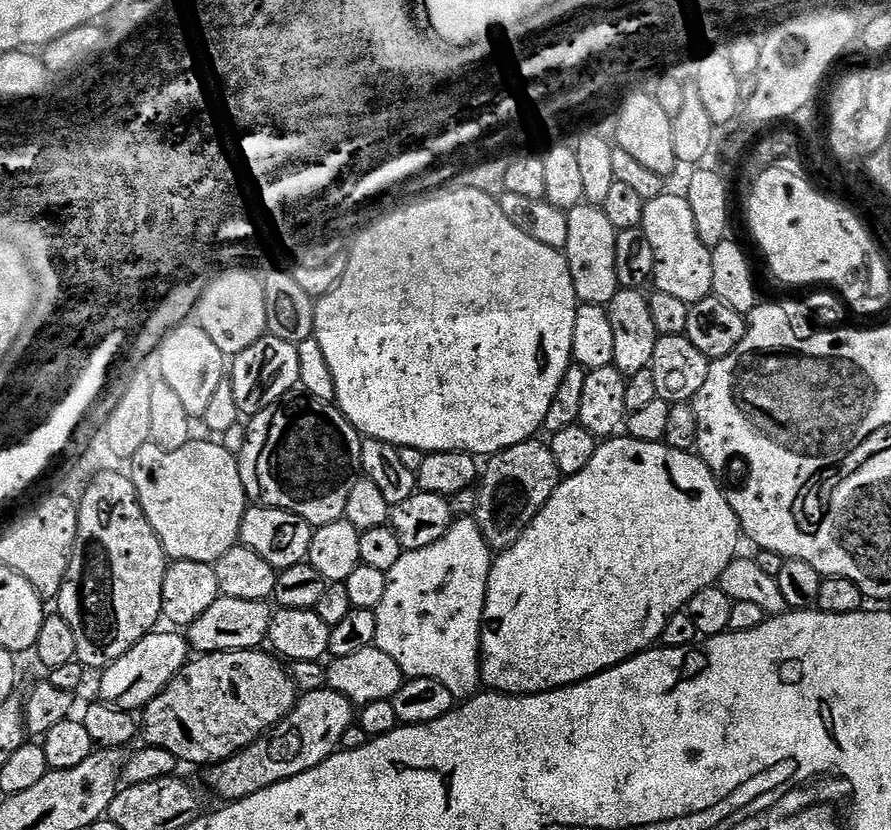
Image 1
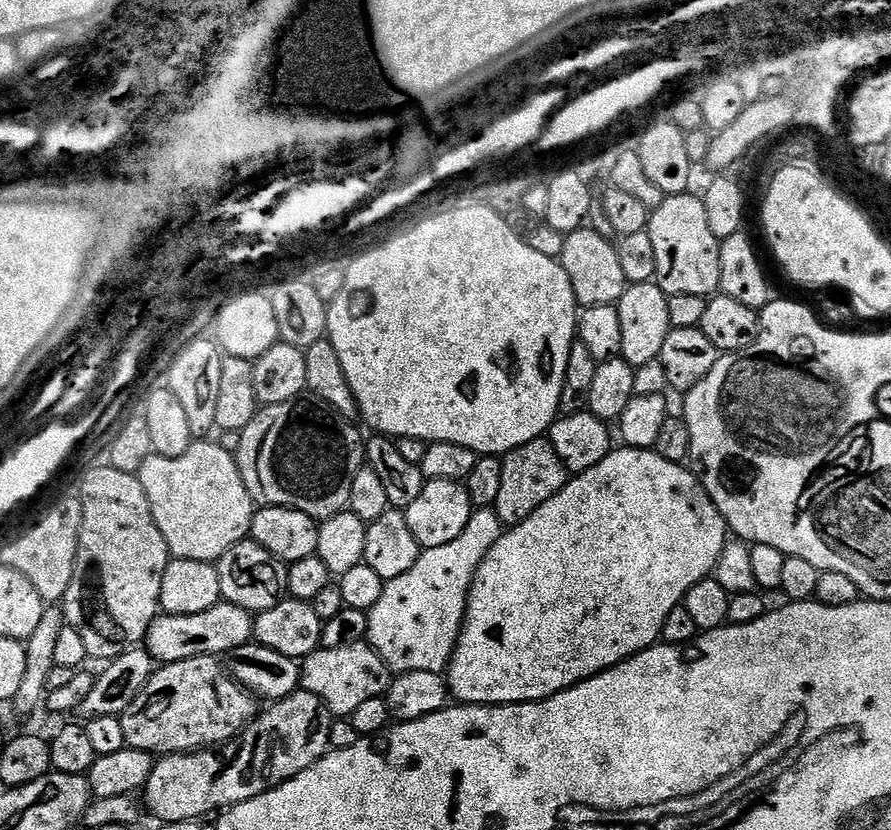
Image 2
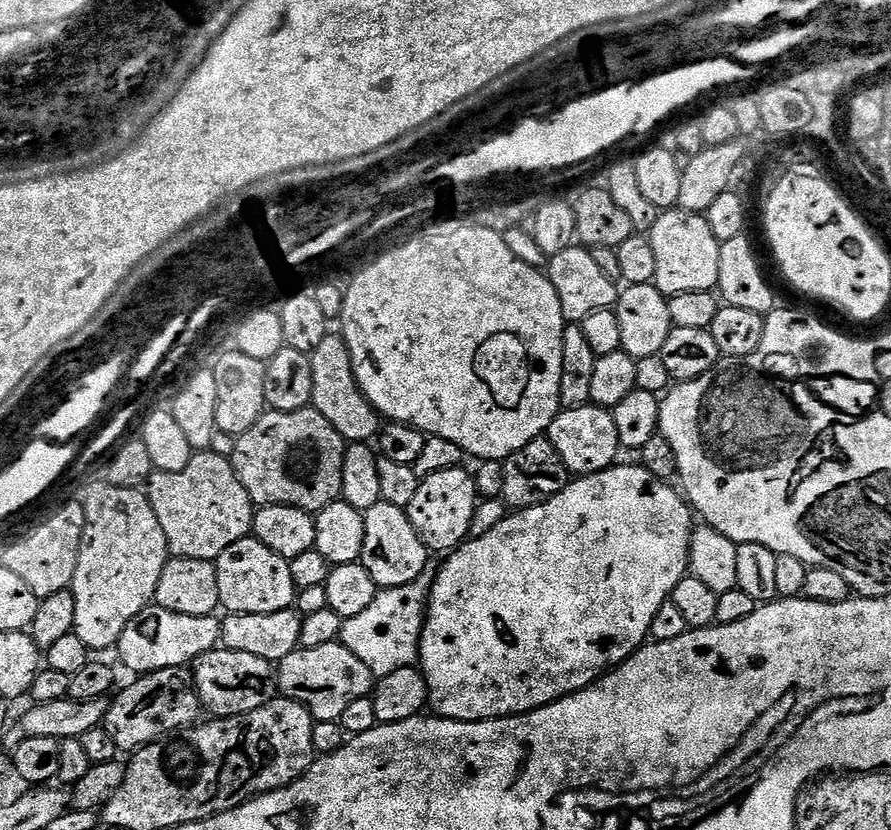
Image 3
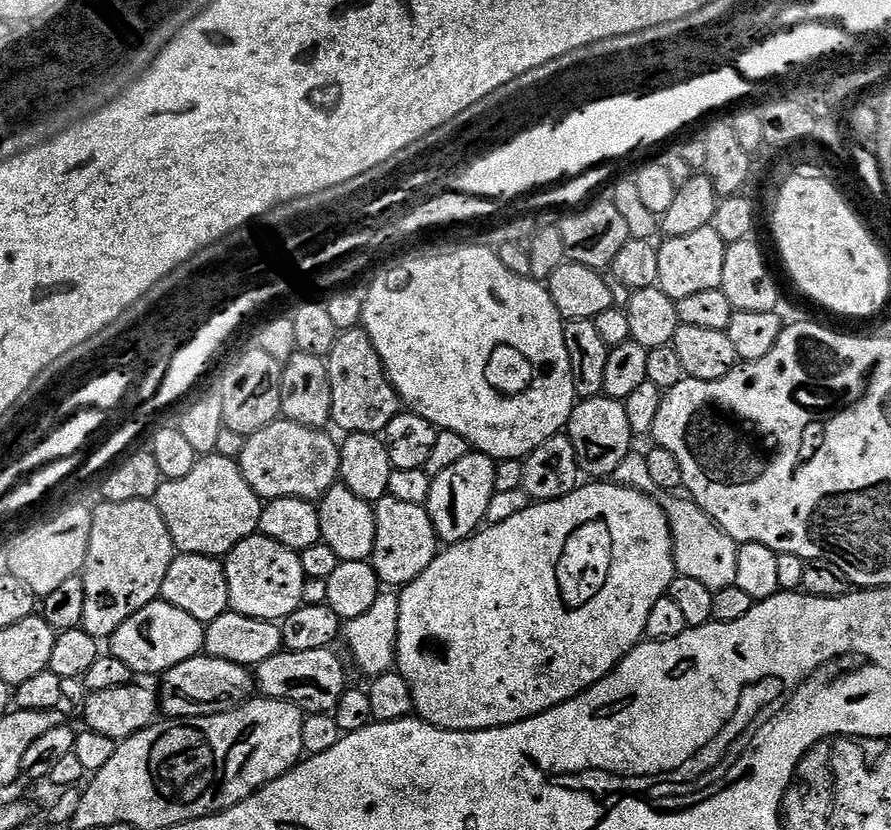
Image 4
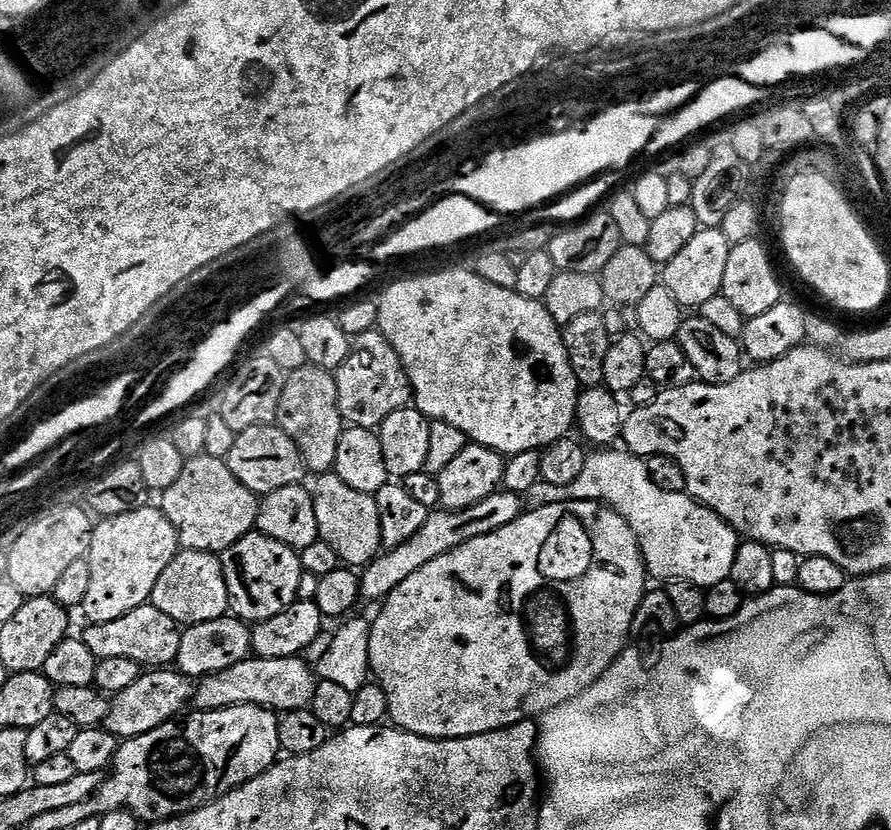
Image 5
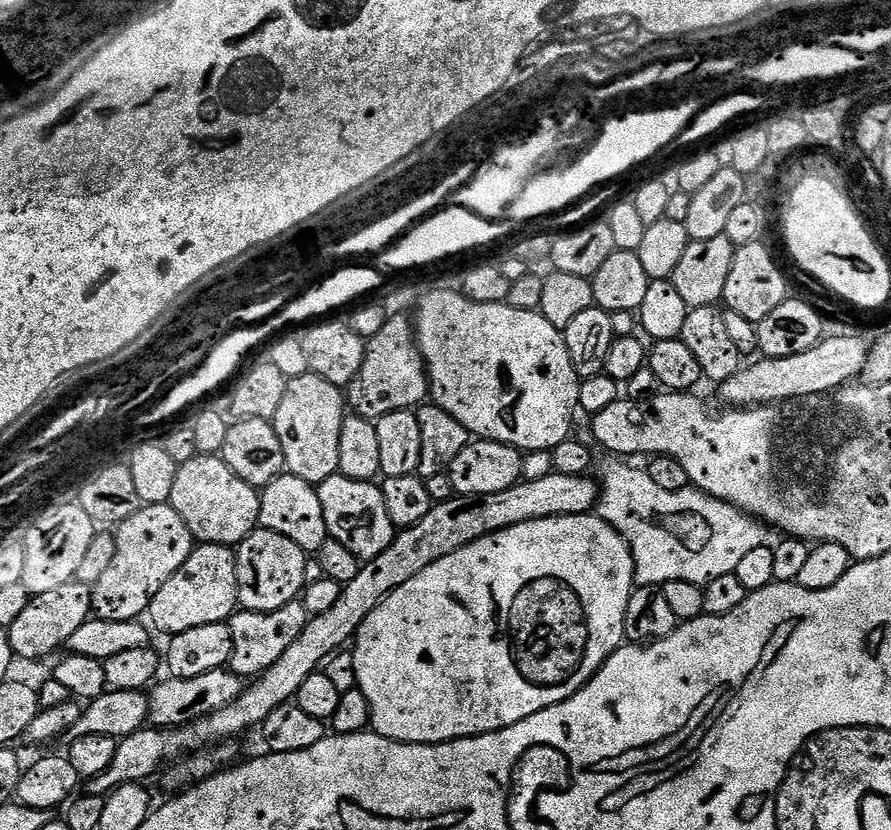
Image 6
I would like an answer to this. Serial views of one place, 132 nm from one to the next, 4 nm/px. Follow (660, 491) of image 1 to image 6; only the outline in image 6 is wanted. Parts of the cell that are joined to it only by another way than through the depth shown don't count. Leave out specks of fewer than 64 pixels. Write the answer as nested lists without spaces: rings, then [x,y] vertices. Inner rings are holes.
[[[599,514],[555,516],[522,522],[518,526],[498,530],[486,538],[478,538],[470,542],[470,546],[462,546],[462,550],[446,554],[446,558],[438,558],[438,562],[426,566],[422,574],[414,574],[410,582],[402,582],[398,590],[384,597],[355,634],[350,653],[353,656],[356,687],[366,694],[366,702],[370,702],[371,731],[403,744],[445,744],[448,740],[467,740],[470,736],[509,728],[530,718],[530,714],[538,714],[558,702],[569,700],[625,643],[624,619],[633,591],[632,551],[618,530],[611,528]]]

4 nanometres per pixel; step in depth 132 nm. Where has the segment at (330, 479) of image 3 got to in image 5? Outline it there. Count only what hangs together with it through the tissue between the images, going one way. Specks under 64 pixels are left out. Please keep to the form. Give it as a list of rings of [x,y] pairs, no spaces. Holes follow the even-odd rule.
[[[276,424],[250,426],[250,430],[236,433],[236,441],[230,449],[226,463],[228,468],[257,497],[263,498],[274,490],[282,490],[282,486],[304,484],[306,465],[298,446]]]

